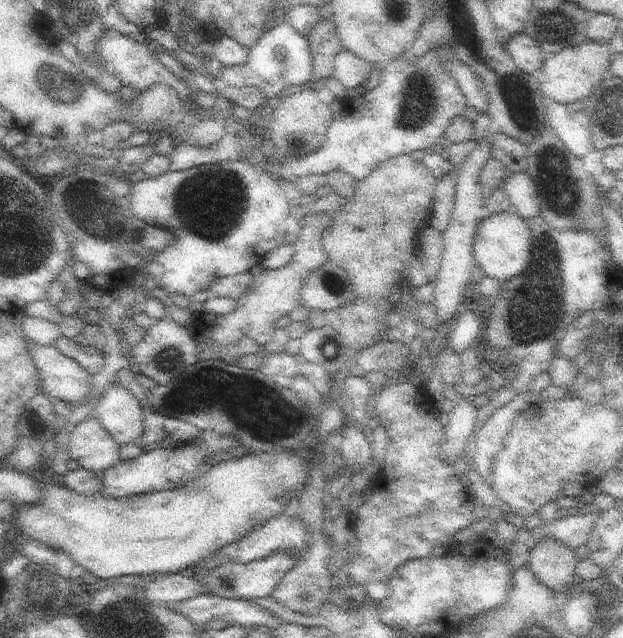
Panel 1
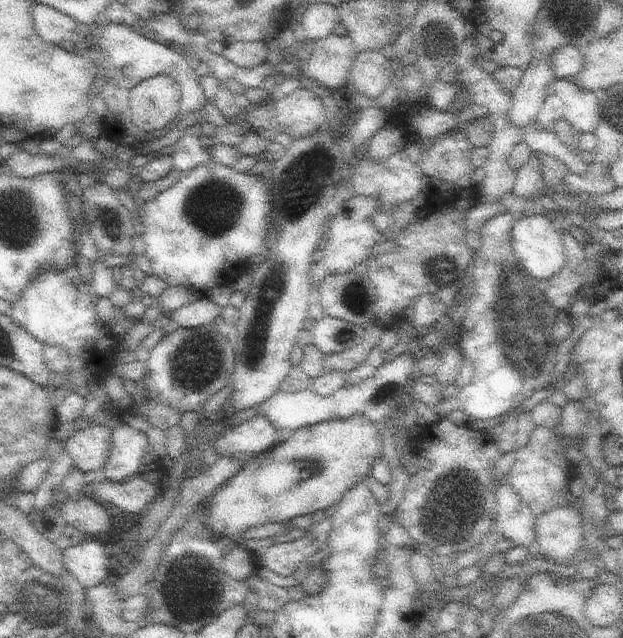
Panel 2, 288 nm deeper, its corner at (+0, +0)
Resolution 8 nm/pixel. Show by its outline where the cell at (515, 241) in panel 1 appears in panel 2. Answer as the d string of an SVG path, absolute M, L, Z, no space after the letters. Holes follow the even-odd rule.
M533 214L527 218L521 218L511 228L511 250L519 264L519 268L533 276L535 280L549 280L553 274L557 274L565 266L565 250L563 250L563 230L559 230L545 214Z

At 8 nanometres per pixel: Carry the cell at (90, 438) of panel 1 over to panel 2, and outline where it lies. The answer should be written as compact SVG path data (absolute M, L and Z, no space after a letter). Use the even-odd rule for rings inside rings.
M103 424L87 426L65 442L65 452L81 472L99 472L105 468L111 452L111 432Z

